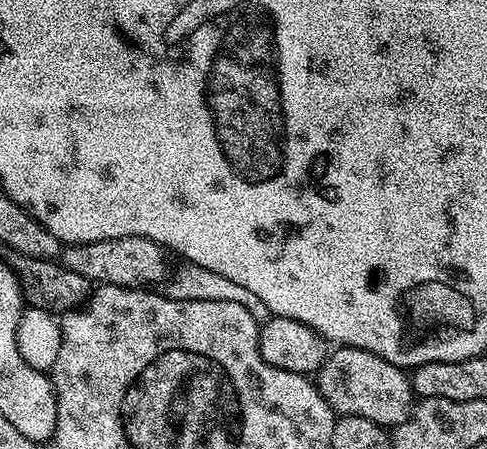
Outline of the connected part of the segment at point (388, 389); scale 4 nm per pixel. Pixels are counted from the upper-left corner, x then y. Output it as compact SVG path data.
M347 345L327 352L326 362L317 371L316 384L335 414L372 419L372 423L383 427L393 427L408 419L416 401L411 378L403 366L393 365L380 355Z

